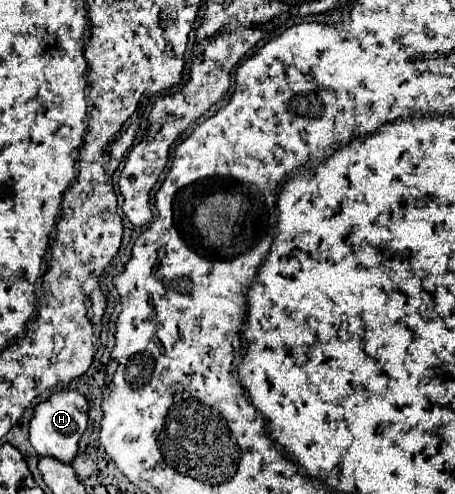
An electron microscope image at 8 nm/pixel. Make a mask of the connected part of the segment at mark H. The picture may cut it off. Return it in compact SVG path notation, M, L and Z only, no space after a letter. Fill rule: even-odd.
M77 391L53 393L47 401L41 401L33 409L33 419L29 423L29 441L39 457L55 457L63 463L71 463L77 453L77 443L87 429L87 399Z

